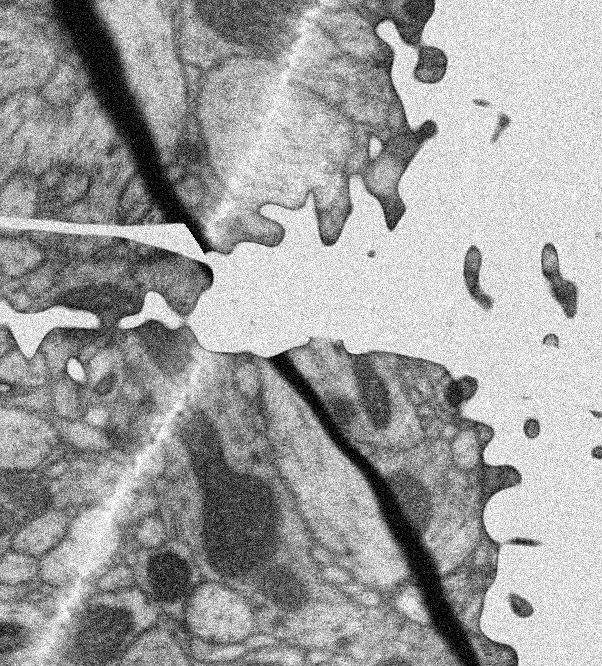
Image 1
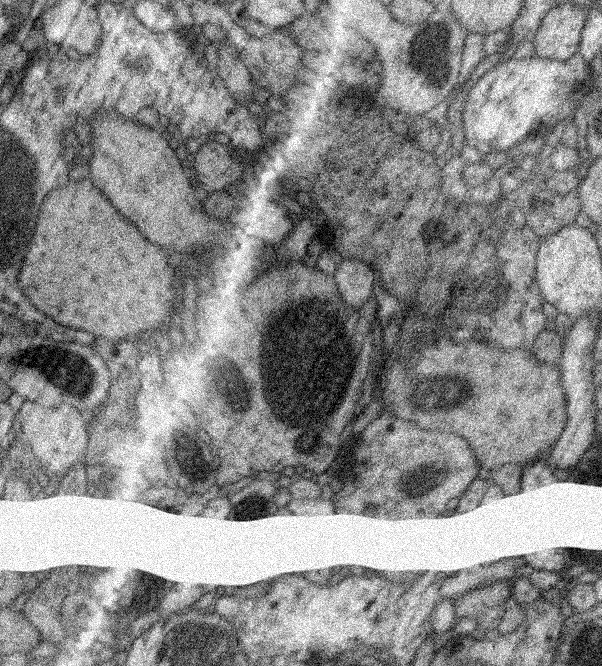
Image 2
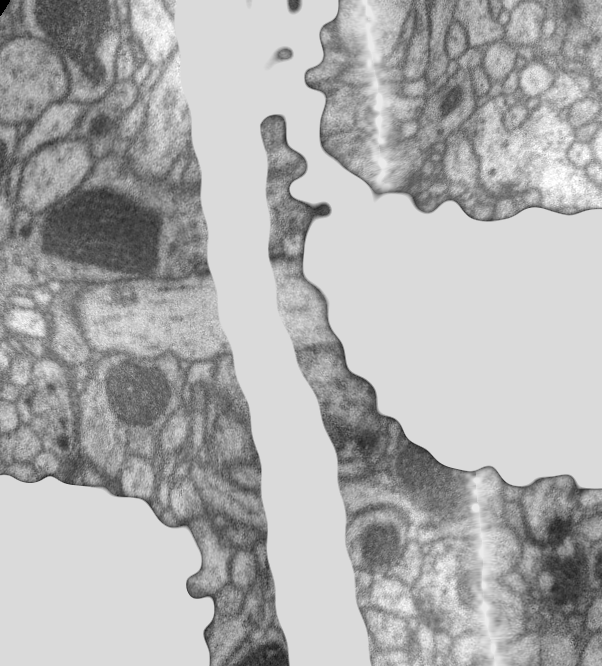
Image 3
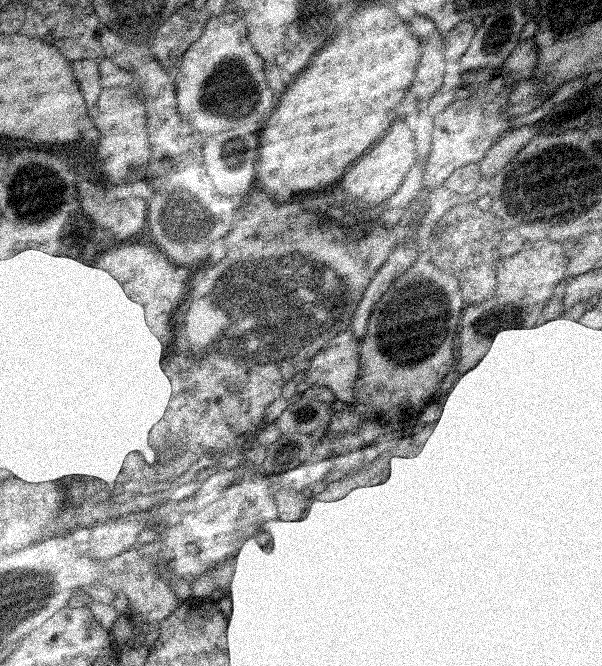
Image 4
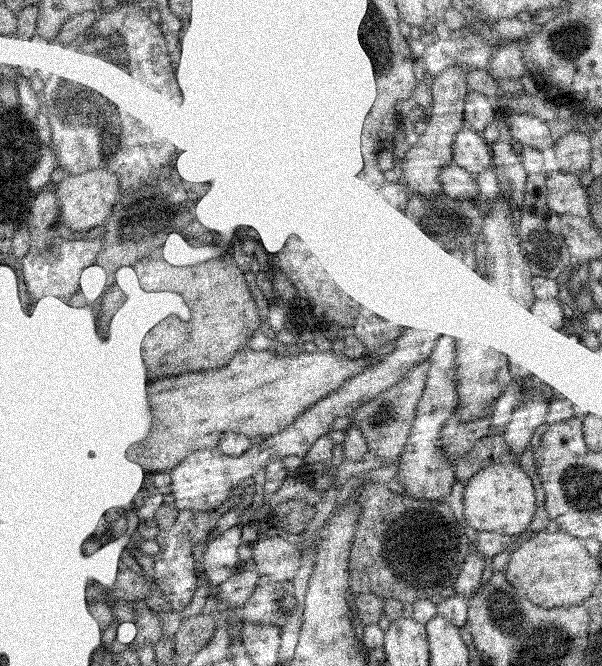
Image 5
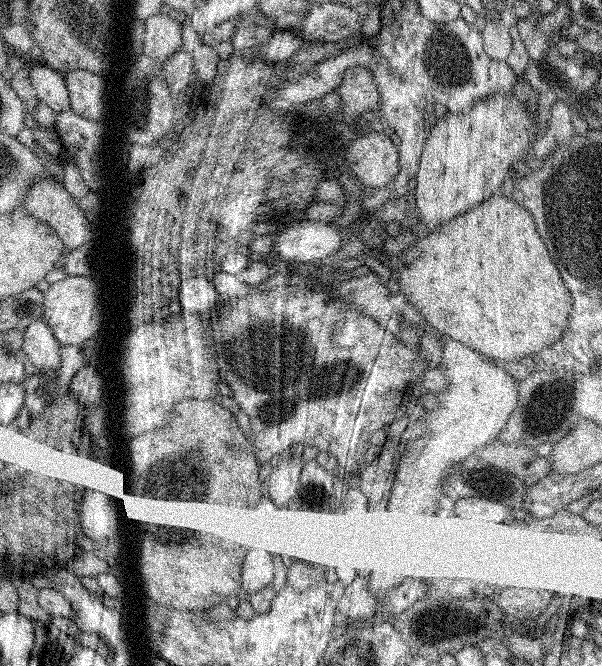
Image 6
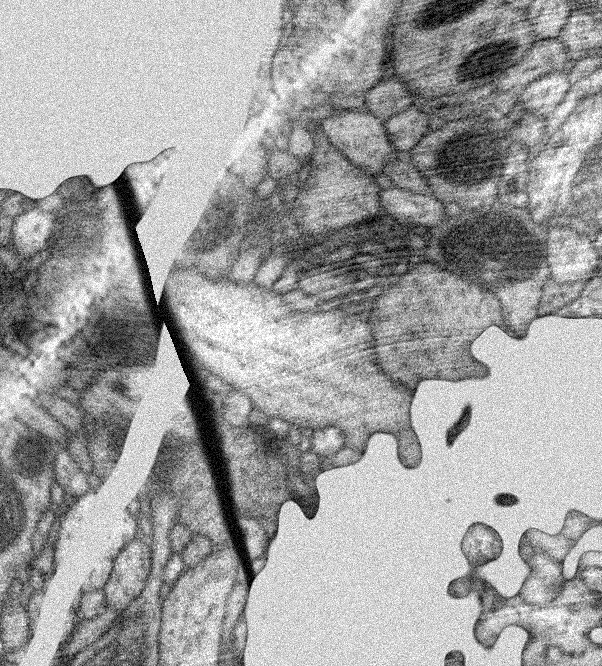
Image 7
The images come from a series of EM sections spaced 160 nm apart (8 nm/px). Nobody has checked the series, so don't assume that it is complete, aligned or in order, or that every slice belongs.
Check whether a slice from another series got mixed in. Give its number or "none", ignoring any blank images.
4

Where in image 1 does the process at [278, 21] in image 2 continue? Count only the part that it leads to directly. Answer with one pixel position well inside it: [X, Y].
[17, 201]

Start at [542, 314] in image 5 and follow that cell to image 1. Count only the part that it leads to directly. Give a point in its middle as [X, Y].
[414, 600]

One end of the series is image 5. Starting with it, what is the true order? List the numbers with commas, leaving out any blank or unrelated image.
5, 7, 3, 1, 6, 2

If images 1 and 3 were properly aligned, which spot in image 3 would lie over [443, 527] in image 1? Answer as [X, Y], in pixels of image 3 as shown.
[105, 434]

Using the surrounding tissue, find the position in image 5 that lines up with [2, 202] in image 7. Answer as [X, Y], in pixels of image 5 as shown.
[596, 297]

